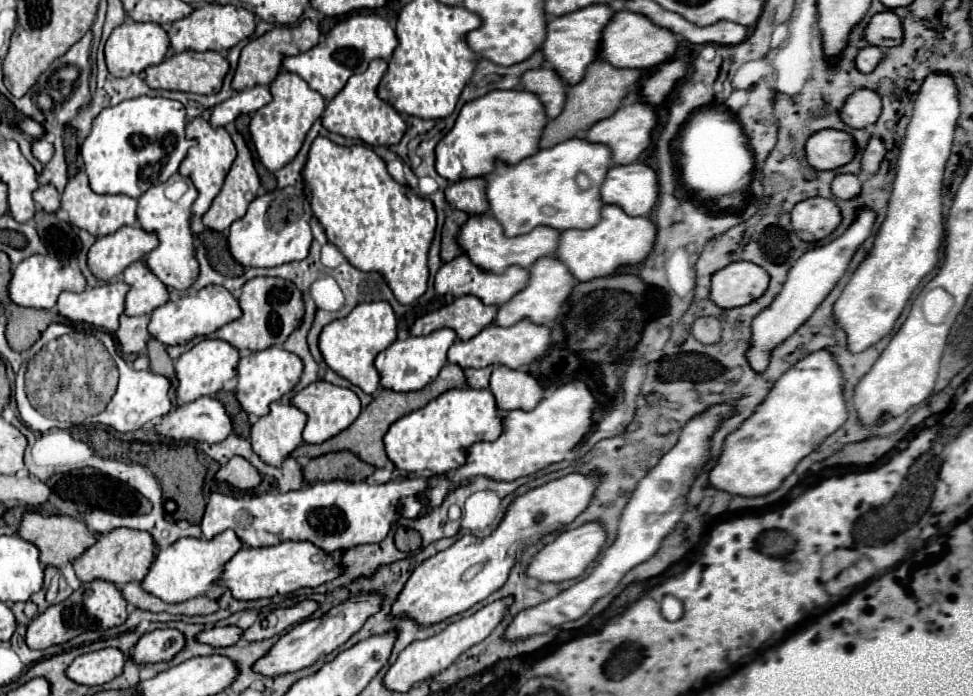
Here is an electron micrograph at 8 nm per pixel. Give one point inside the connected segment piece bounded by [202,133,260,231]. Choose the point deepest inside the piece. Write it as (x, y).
(230, 204)

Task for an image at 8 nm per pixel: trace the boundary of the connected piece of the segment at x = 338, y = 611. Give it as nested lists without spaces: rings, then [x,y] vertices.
[[[368,595],[368,597],[360,597],[360,599],[348,599],[348,601],[340,603],[338,607],[330,609],[320,619],[298,623],[294,629],[290,629],[288,633],[284,633],[270,647],[270,651],[252,665],[252,669],[256,673],[264,675],[264,677],[278,677],[278,675],[296,673],[296,671],[300,671],[304,667],[314,665],[320,657],[328,655],[330,651],[334,651],[336,647],[340,647],[342,643],[346,643],[362,627],[362,623],[376,611],[378,601],[380,601],[380,595]]]

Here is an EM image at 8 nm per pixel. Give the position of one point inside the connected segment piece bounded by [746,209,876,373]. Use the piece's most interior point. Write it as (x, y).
(811, 279)

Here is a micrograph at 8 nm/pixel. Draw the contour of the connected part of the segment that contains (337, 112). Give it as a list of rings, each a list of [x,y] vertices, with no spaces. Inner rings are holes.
[[[374,59],[364,73],[352,75],[348,83],[344,85],[344,89],[332,101],[328,101],[324,115],[322,115],[322,125],[332,133],[352,137],[352,139],[362,139],[364,143],[374,145],[374,147],[376,145],[386,145],[386,147],[396,145],[406,131],[406,123],[402,115],[392,105],[382,101],[376,93],[380,79],[386,73],[386,67],[388,65],[384,59]]]

